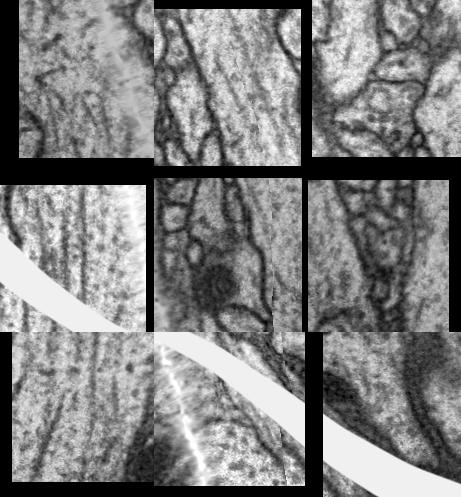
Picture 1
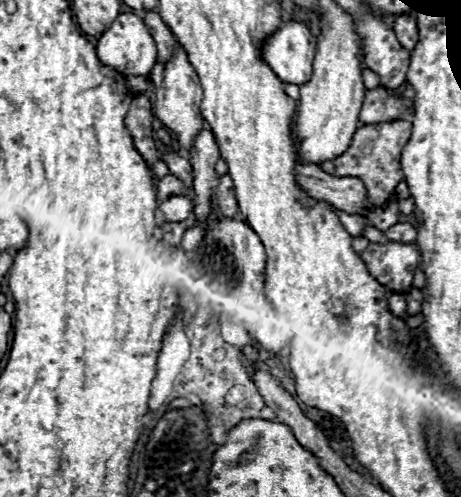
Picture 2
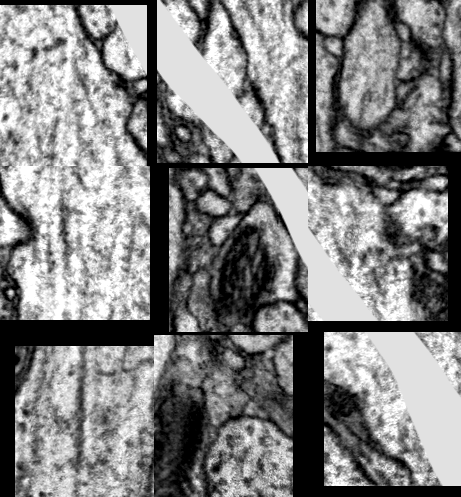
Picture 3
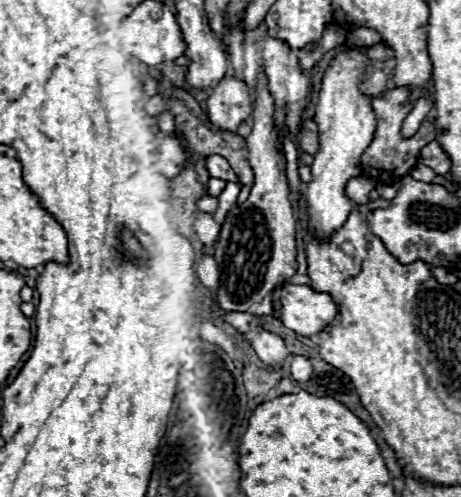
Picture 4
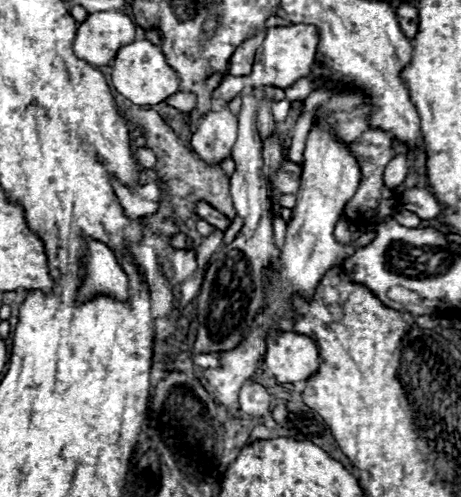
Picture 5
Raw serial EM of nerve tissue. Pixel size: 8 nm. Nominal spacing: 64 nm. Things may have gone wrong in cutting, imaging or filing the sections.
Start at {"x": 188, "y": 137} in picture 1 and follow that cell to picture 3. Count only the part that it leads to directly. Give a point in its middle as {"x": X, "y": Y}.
{"x": 224, "y": 65}

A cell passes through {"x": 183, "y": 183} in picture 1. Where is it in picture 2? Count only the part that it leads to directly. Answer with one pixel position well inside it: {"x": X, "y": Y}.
{"x": 169, "y": 186}

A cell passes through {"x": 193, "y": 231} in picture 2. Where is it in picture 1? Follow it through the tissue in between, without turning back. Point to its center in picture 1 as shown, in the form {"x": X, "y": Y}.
{"x": 195, "y": 252}

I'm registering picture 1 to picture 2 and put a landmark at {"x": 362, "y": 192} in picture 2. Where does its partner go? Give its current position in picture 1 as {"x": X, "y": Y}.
{"x": 376, "y": 142}

